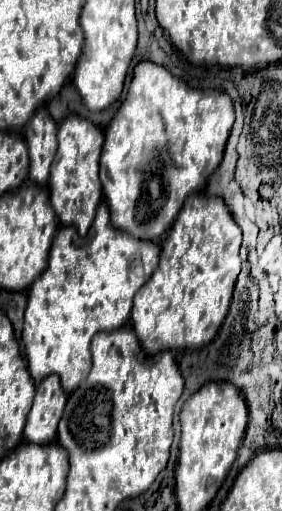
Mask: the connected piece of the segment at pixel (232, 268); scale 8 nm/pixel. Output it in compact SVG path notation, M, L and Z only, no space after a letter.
M192 193L162 243L160 263L136 293L132 327L146 353L162 349L198 349L208 345L220 329L240 273L242 231L220 197Z

